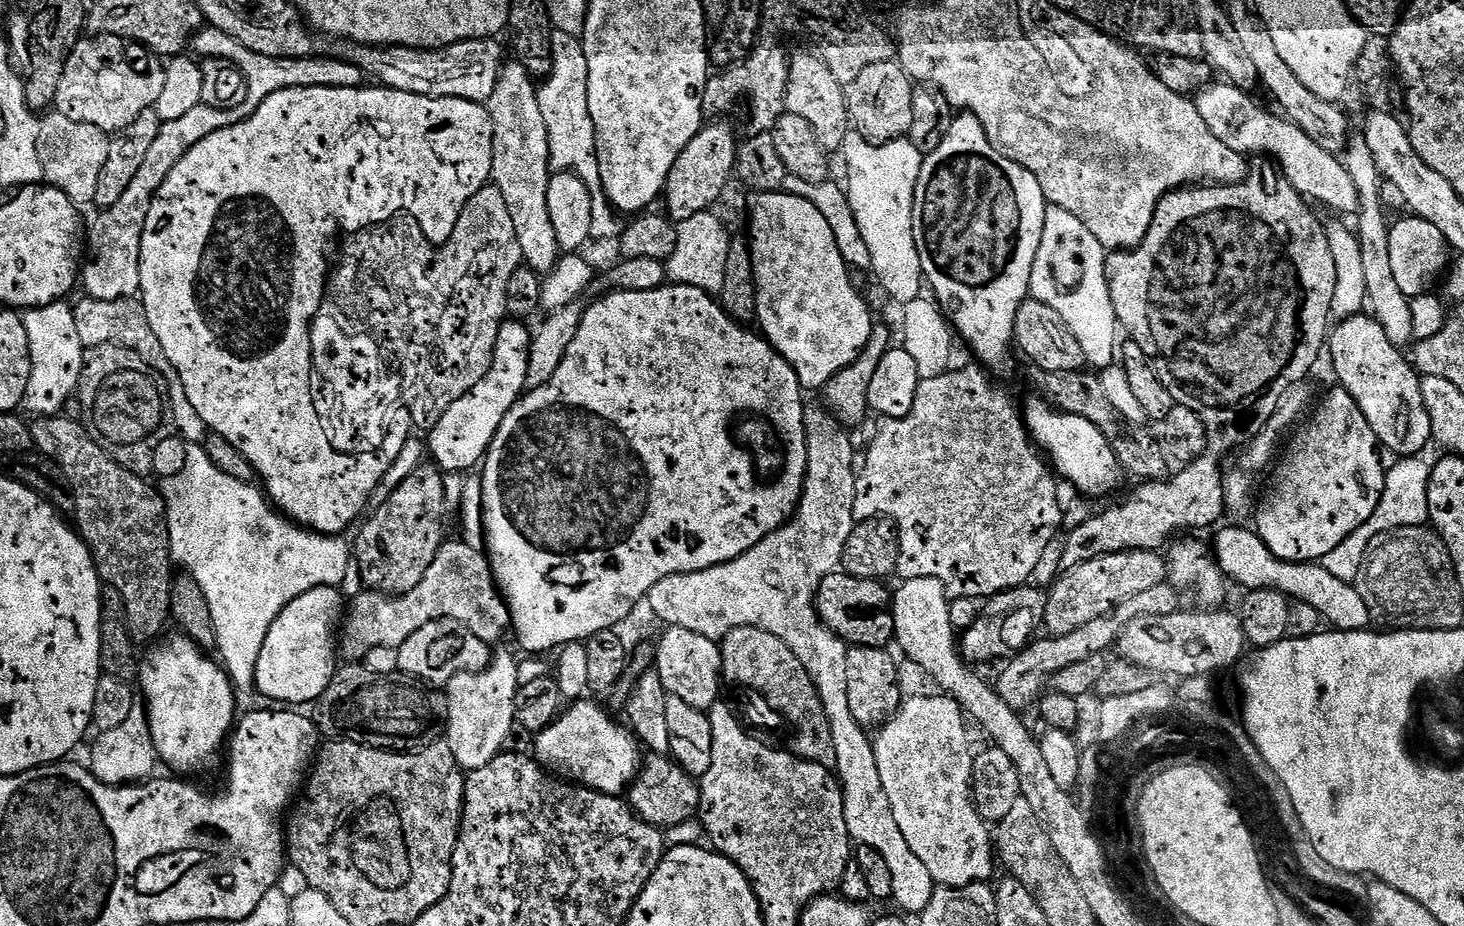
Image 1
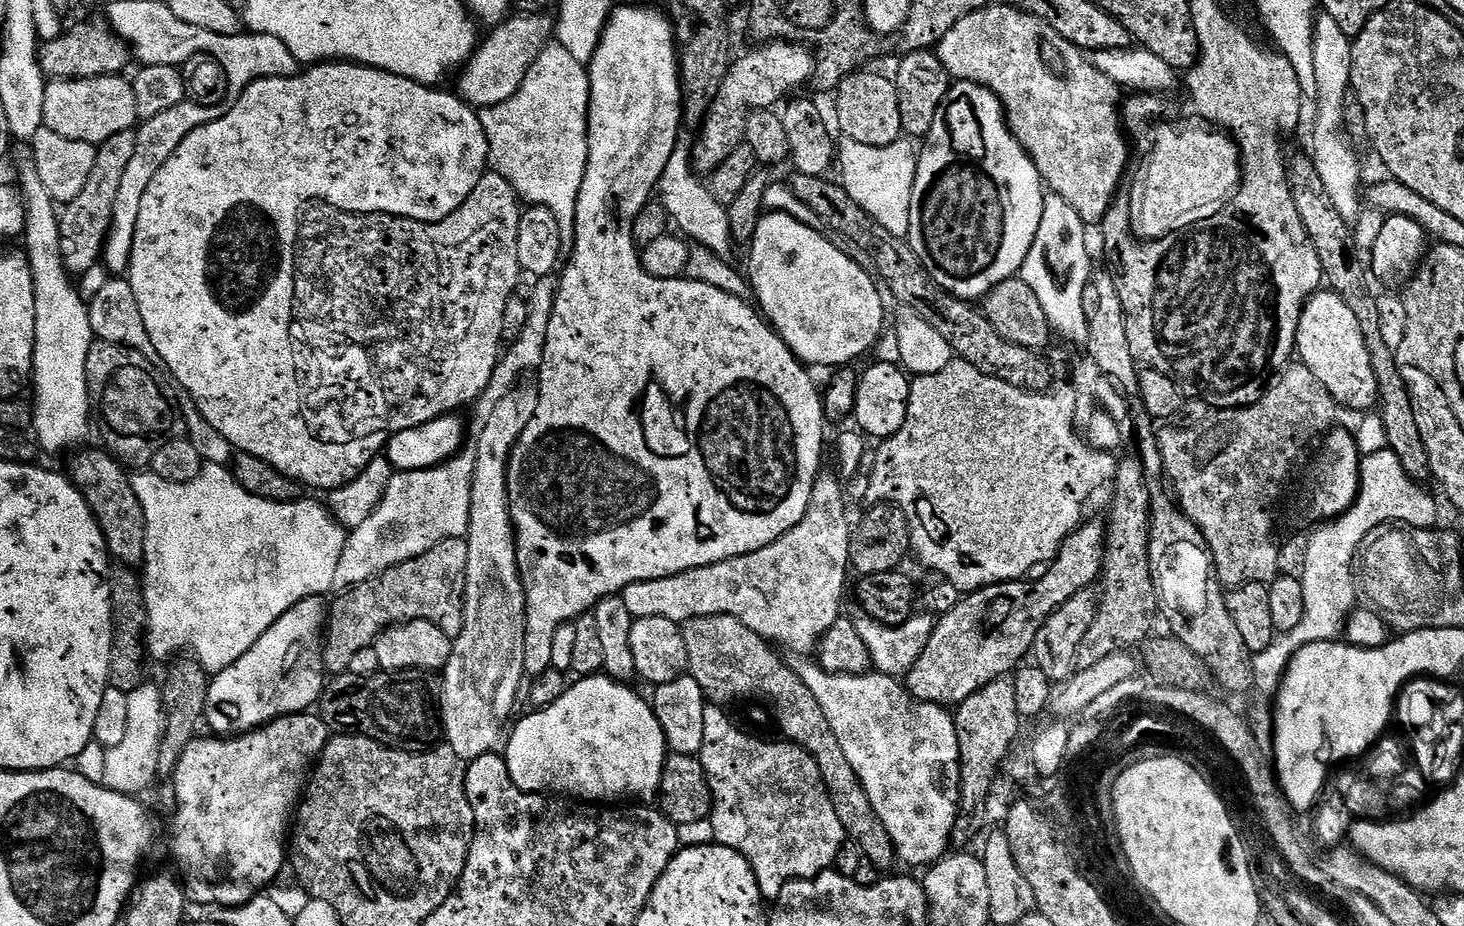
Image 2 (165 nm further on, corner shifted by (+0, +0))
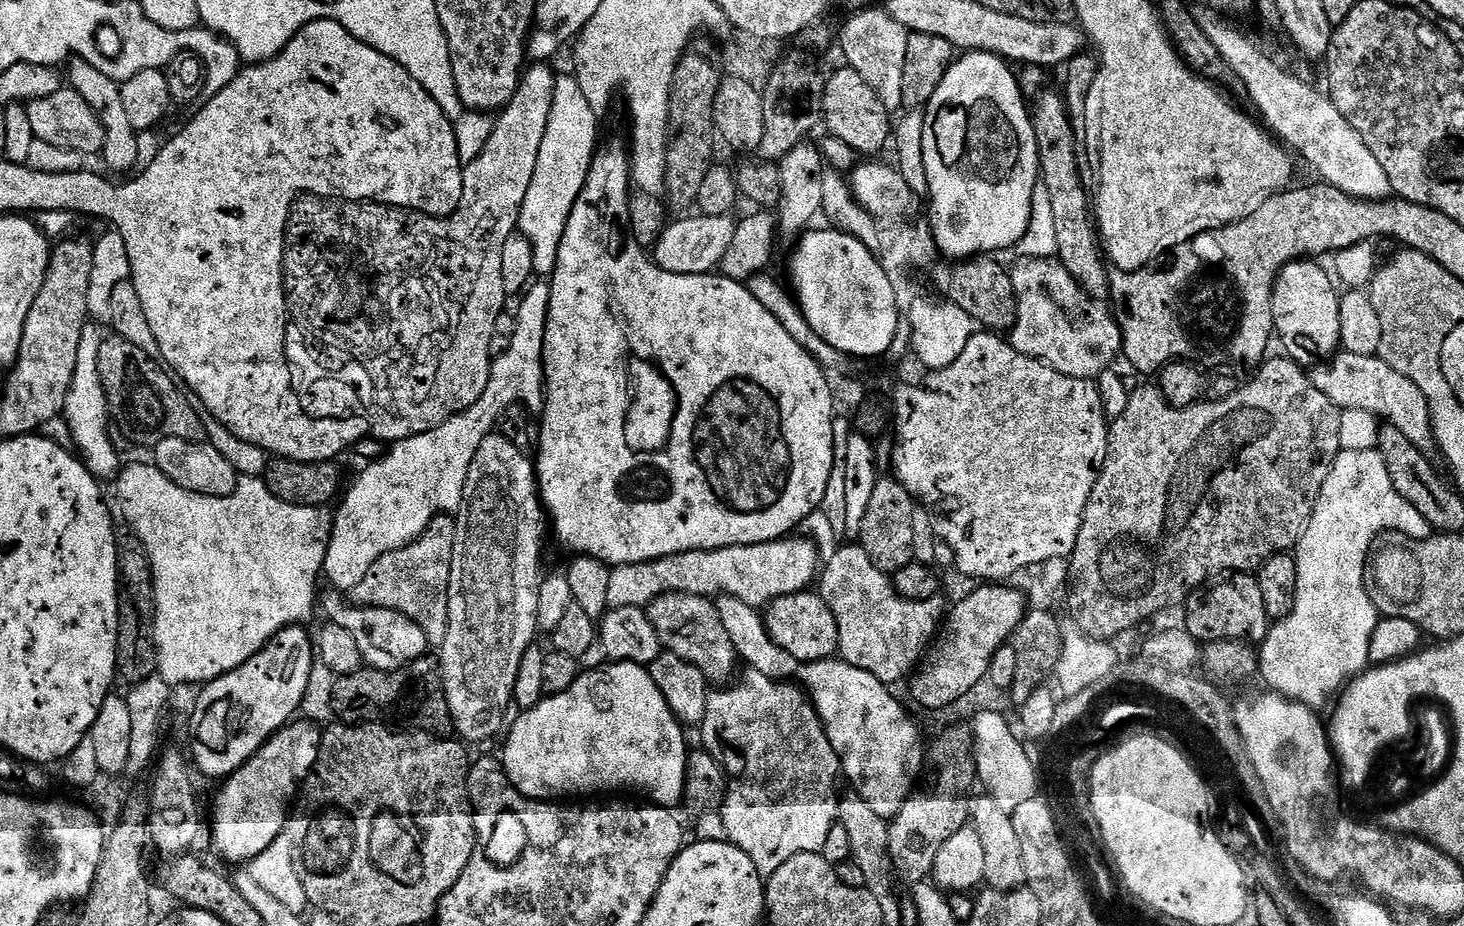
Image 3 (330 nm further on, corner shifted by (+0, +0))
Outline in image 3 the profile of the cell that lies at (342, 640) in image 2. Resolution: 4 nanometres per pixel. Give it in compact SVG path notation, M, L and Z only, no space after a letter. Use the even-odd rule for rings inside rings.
M455 515L436 516L412 544L381 554L366 578L351 588L351 603L362 608L393 608L418 622L433 641L443 642L448 633L448 567L454 558L455 537Z

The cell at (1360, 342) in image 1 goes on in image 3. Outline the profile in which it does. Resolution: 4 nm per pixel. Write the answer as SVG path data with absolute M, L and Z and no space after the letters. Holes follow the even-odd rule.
M1299 258L1292 261L1291 264L1285 266L1285 268L1280 269L1280 276L1276 280L1275 286L1272 288L1272 323L1274 325L1275 335L1278 337L1278 344L1285 348L1287 359L1296 361L1297 364L1301 366L1308 366L1313 363L1312 359L1316 359L1316 362L1327 362L1332 359L1333 356L1337 355L1338 349L1341 347L1341 337L1340 337L1340 326L1339 326L1339 308L1341 293L1336 293L1336 288L1332 285L1334 283L1333 277L1330 275L1328 277L1328 272L1323 268L1323 263L1317 262L1312 258Z

